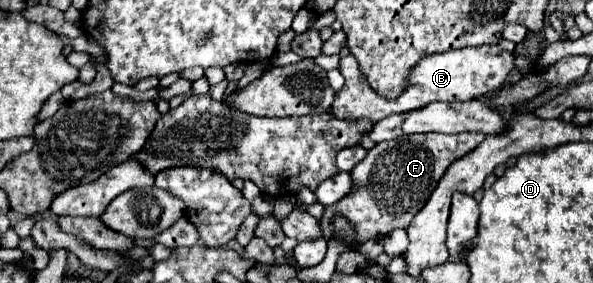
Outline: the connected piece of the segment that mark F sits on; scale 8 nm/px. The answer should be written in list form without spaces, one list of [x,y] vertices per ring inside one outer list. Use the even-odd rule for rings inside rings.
[[[412,134],[396,140],[380,142],[368,156],[358,162],[352,170],[354,188],[340,202],[326,206],[324,218],[320,220],[326,240],[332,238],[332,218],[342,216],[354,226],[354,238],[366,242],[374,236],[386,236],[394,228],[408,228],[414,214],[426,204],[430,192],[436,188],[438,180],[446,168],[472,152],[484,136],[442,136],[442,134]]]

